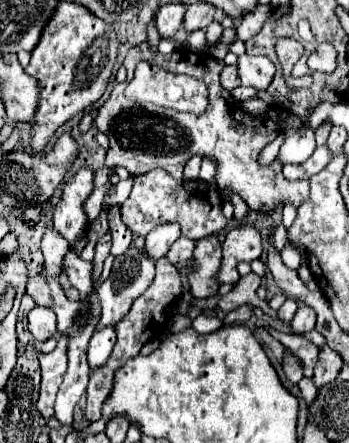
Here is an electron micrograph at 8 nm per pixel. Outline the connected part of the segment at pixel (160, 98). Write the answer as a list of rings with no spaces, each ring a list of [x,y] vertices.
[[[140,62],[136,66],[134,78],[126,86],[126,96],[132,102],[140,102],[140,104],[150,102],[150,104],[156,104],[156,106],[162,106],[162,108],[172,108],[172,110],[178,110],[178,112],[186,110],[186,108],[196,108],[196,110],[200,108],[200,112],[194,112],[194,114],[202,114],[208,106],[208,90],[206,90],[206,84],[202,80],[166,72],[164,68],[152,64],[152,62]]]

